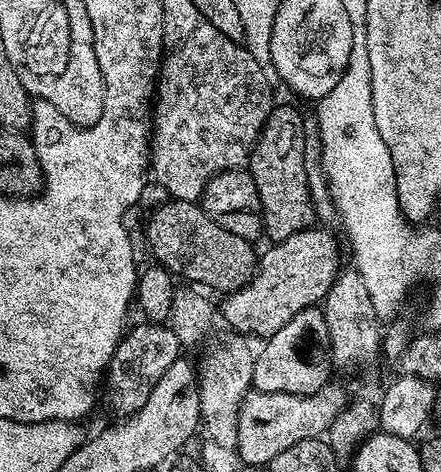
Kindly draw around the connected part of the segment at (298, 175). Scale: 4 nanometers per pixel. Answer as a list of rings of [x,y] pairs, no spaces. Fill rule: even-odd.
[[[275,106],[250,156],[248,170],[260,193],[264,235],[267,240],[275,243],[292,237],[292,233],[300,233],[316,219],[306,172],[307,134],[308,128],[302,124],[302,115],[296,108]]]

